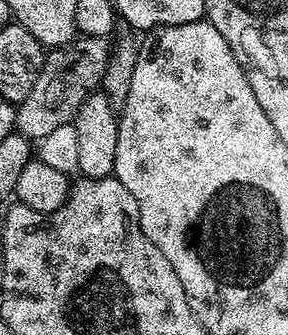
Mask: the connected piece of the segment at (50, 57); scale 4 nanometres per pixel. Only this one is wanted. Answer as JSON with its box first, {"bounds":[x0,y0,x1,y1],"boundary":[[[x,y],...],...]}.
{"bounds":[16,35,111,141],"boundary":[[[90,35],[74,38],[64,47],[52,48],[46,54],[45,63],[35,81],[35,89],[31,89],[23,102],[16,104],[16,134],[25,135],[30,141],[40,141],[54,129],[72,123],[79,113],[79,105],[83,105],[85,98],[100,88],[110,54],[111,43],[108,38],[96,39]]]}

